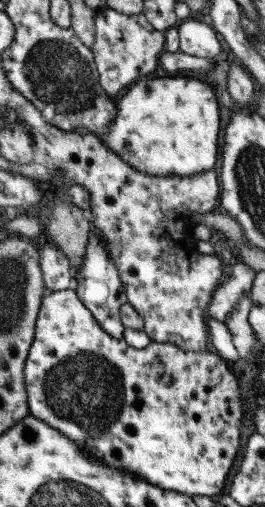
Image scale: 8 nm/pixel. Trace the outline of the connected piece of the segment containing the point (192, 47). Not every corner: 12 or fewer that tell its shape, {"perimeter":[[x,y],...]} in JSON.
{"perimeter":[[201,21],[175,25],[179,52],[210,61],[221,53],[214,29]]}

